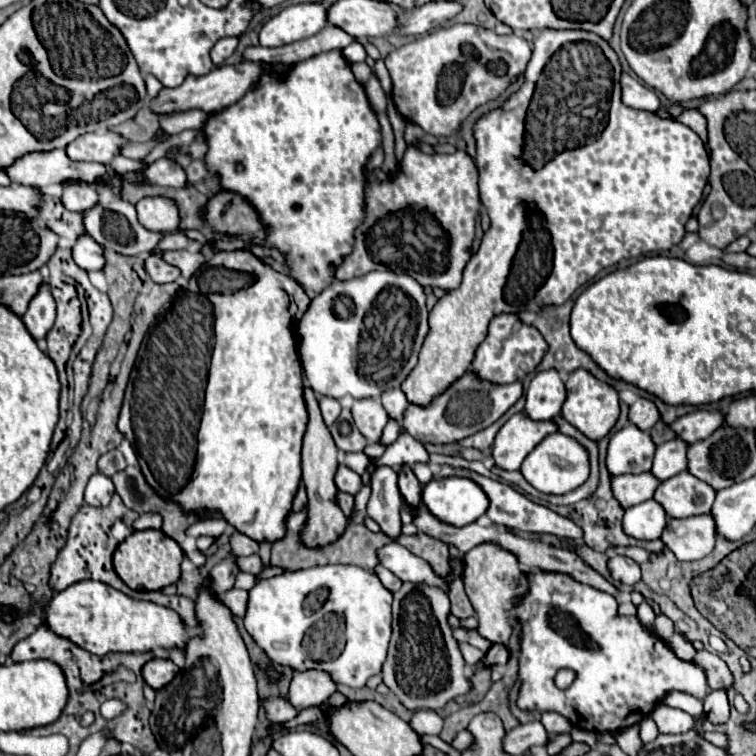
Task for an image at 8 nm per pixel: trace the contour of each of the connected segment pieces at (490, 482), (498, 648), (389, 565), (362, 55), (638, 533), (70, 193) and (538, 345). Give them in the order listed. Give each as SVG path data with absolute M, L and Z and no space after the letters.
M442 465L440 473L432 475L432 479L442 479L442 477L468 477L472 479L474 483L480 485L480 489L486 493L490 505L488 505L488 519L498 523L498 525L504 525L508 529L516 529L516 531L524 531L524 533L550 533L554 537L560 537L560 539L582 539L582 529L578 525L574 525L574 521L550 511L548 507L544 505L538 505L534 501L530 501L528 497L520 495L518 491L514 491L510 485L506 483L500 483L500 481L494 481L494 479L488 479L484 475L478 475L470 469L462 469L462 467L450 467L450 465Z
M492 645L484 657L488 665L504 665L510 657L510 649L506 645Z
M386 543L382 549L378 549L378 561L380 565L384 565L386 569L390 569L396 577L400 577L402 581L410 581L410 583L426 583L426 585L434 585L440 587L444 591L448 591L448 581L454 577L462 575L462 559L458 561L460 567L452 571L450 577L442 579L436 577L432 567L422 561L420 557L412 555L406 547L398 545L398 543Z
M352 41L346 49L342 49L342 55L348 63L358 63L358 61L366 61L366 49L360 41Z
M654 499L638 503L634 507L628 507L622 517L622 529L626 535L640 539L640 541L652 541L662 535L662 529L666 527L666 511L662 505L658 505Z
M76 183L76 185L66 185L64 193L62 193L62 205L68 211L86 211L90 207L94 207L98 201L98 193L94 187L84 185L84 183Z
M502 313L490 321L488 337L478 347L470 369L474 369L480 377L490 379L490 381L500 383L500 385L514 383L514 381L524 379L528 373L532 373L538 367L546 349L548 349L548 343L544 341L544 337L540 335L540 331L536 327L524 325L512 313Z

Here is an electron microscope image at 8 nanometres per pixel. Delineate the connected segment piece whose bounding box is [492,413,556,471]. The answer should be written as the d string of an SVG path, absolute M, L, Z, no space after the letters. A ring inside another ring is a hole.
M526 413L512 415L494 437L492 457L496 467L506 471L520 469L526 455L554 431L556 425L552 421L532 421Z

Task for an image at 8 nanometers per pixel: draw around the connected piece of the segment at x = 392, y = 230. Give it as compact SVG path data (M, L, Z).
M408 147L400 161L400 169L388 181L366 183L364 193L364 221L354 231L354 249L334 269L334 279L348 281L362 277L370 271L394 271L414 277L422 287L456 289L462 281L462 271L470 261L470 249L474 241L476 215L480 211L478 195L478 167L466 151L456 153L432 153L426 155L416 147Z

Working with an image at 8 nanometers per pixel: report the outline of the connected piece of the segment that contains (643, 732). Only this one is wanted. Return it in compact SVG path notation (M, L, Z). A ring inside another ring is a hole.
M644 717L640 721L640 737L642 737L642 743L650 743L658 737L658 727L652 717Z

